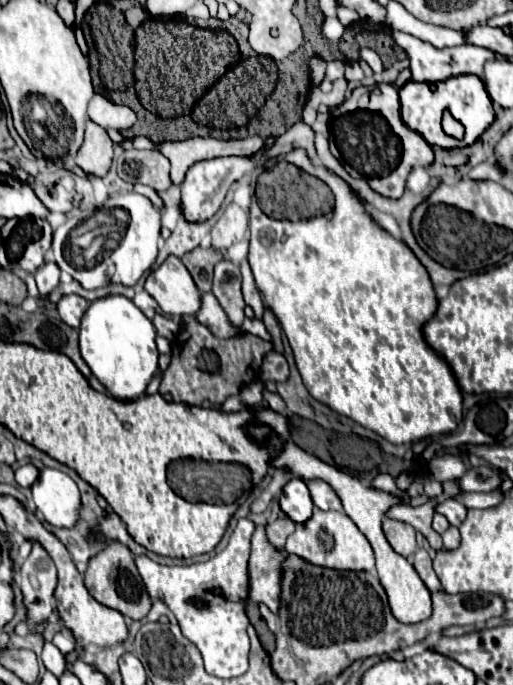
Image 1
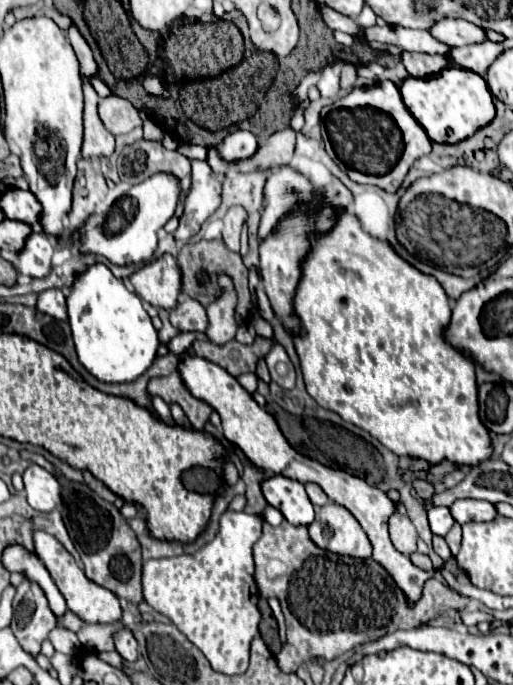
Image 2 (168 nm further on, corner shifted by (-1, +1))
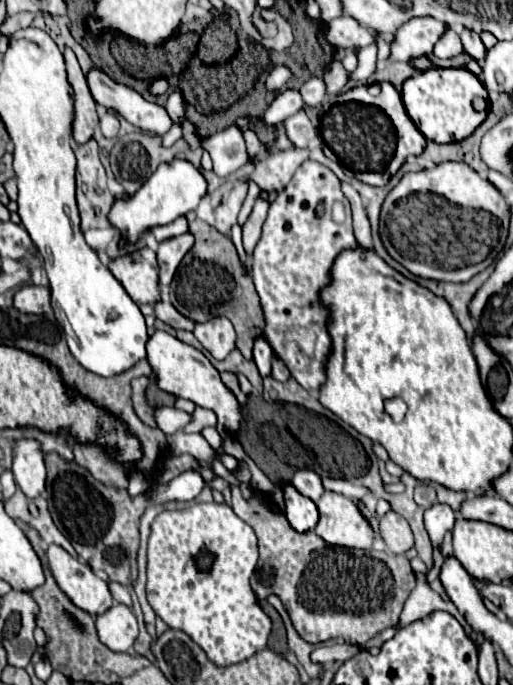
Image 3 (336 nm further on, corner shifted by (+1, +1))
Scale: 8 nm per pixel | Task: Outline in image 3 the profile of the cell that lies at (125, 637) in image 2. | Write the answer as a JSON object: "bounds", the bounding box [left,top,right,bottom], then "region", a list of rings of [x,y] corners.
{"bounds":[95,603,137,651],"region":[[[113,603],[105,613],[95,617],[99,639],[111,651],[129,651],[137,639],[137,619],[131,607],[123,603]]]}

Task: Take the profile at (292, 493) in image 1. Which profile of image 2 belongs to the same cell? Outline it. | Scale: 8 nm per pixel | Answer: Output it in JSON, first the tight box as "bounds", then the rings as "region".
{"bounds":[263,475,313,525],"region":[[[275,475],[263,483],[263,493],[269,505],[279,509],[293,525],[309,525],[313,521],[313,505],[307,499],[303,483]]]}

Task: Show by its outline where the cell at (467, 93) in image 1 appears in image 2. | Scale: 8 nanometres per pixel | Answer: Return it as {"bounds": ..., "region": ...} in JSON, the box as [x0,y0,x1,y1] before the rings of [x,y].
{"bounds":[399,67,495,143],"region":[[[447,67],[439,75],[427,79],[407,77],[399,89],[405,107],[435,143],[459,143],[495,119],[493,95],[487,81],[473,71]]]}

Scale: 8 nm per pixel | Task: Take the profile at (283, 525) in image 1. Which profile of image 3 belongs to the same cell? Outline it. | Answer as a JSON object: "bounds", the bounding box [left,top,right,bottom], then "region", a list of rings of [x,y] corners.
{"bounds":[231,485,415,645],"region":[[[231,485],[231,499],[235,515],[251,525],[257,535],[259,561],[251,577],[253,593],[257,599],[275,593],[307,643],[343,637],[345,643],[363,645],[377,633],[397,625],[403,603],[415,587],[415,573],[403,555],[329,545],[315,531],[297,533],[283,513],[271,509],[269,497],[263,493],[245,499],[241,489]]]}

